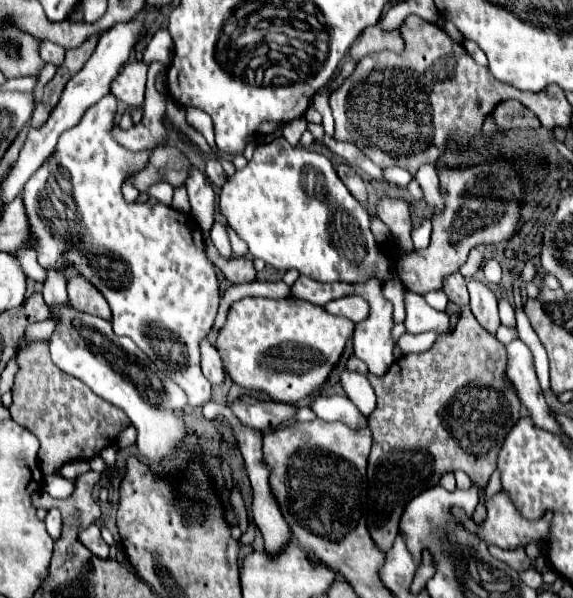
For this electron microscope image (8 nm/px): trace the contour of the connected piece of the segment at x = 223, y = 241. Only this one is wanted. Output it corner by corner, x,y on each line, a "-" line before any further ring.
215,223
213,229
211,229
211,239
213,239
213,245
217,247
217,251
221,253
221,257
229,259
231,257
231,245
229,245
229,237
227,237
227,231
221,223

